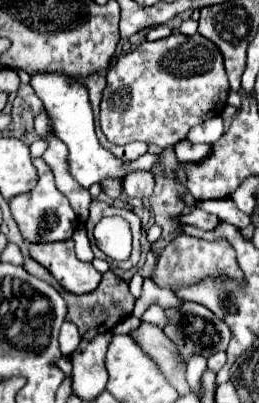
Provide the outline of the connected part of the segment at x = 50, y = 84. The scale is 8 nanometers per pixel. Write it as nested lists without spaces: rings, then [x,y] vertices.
[[[35,72],[35,74],[31,74],[29,86],[43,100],[45,110],[51,114],[49,118],[53,120],[55,134],[67,144],[69,172],[71,172],[71,176],[75,176],[75,180],[83,188],[89,188],[91,184],[97,184],[107,178],[123,180],[127,174],[131,174],[135,170],[151,170],[159,162],[159,158],[153,154],[145,154],[133,162],[125,162],[125,160],[119,160],[117,156],[113,156],[113,152],[105,150],[99,144],[99,140],[95,136],[95,128],[93,128],[93,112],[91,112],[91,104],[87,98],[87,88],[83,82],[73,80],[69,74],[63,74],[63,72]]]

